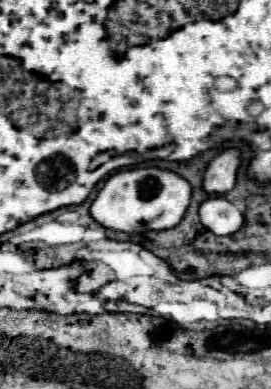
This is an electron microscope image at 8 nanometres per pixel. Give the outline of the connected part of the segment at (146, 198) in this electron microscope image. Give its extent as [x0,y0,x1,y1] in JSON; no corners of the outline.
[91,168,191,234]

